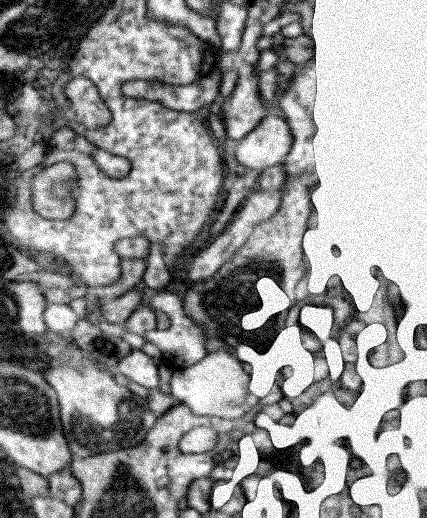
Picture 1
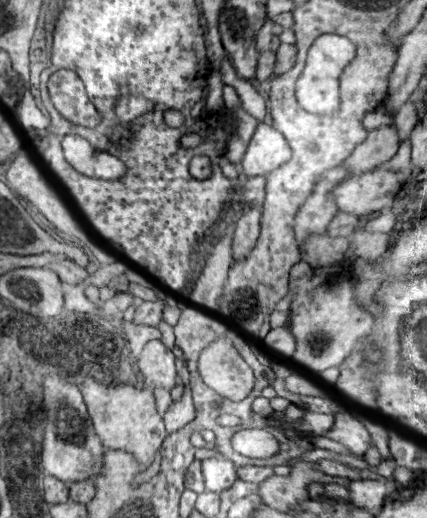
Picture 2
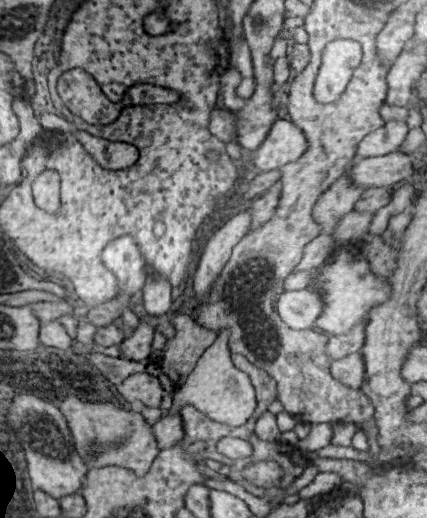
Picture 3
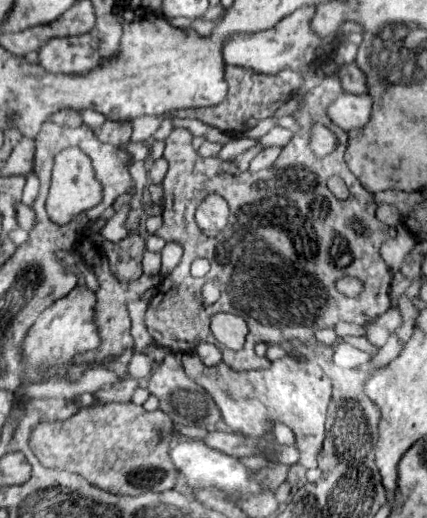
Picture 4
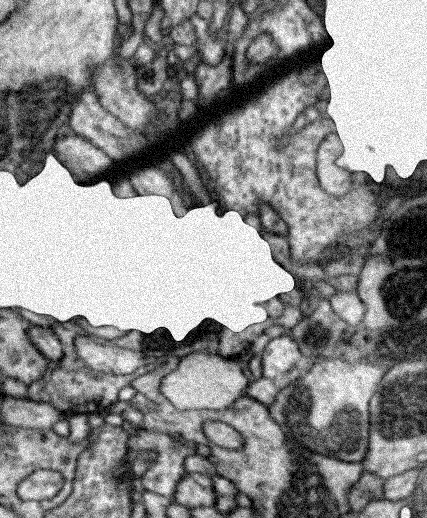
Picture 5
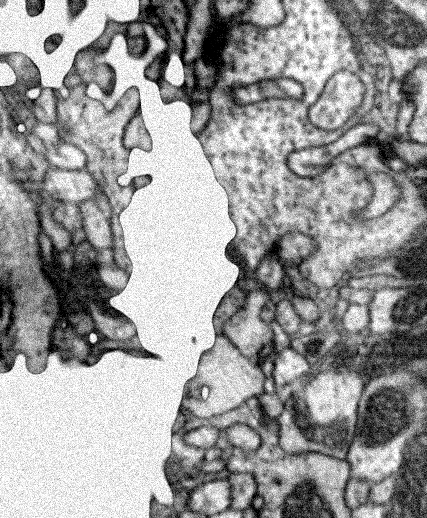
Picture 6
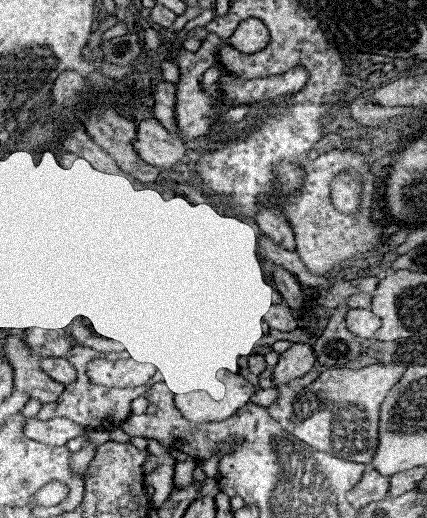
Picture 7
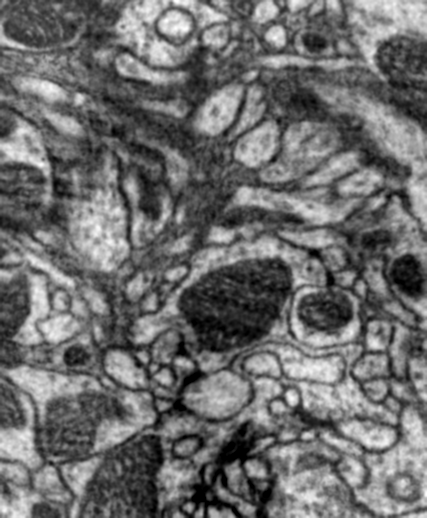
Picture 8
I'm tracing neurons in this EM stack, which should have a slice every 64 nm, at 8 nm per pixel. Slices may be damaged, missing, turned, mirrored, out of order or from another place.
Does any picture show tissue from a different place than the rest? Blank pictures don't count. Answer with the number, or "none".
4

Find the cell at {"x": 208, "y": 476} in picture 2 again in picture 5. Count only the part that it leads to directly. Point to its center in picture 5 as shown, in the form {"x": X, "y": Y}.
{"x": 197, "y": 491}

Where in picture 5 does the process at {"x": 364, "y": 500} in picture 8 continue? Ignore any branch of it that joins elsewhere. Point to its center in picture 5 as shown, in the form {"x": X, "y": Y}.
{"x": 3, "y": 458}

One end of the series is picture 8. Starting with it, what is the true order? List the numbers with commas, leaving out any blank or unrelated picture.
8, 7, 5, 1, 6, 3, 2

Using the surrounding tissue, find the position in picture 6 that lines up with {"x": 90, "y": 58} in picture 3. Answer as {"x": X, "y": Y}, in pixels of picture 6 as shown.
{"x": 333, "y": 57}

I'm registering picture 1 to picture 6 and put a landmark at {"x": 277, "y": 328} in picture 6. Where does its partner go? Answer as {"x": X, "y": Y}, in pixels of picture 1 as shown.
{"x": 152, "y": 334}

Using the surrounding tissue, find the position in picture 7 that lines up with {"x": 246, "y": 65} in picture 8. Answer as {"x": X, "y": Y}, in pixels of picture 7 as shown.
{"x": 181, "y": 72}

